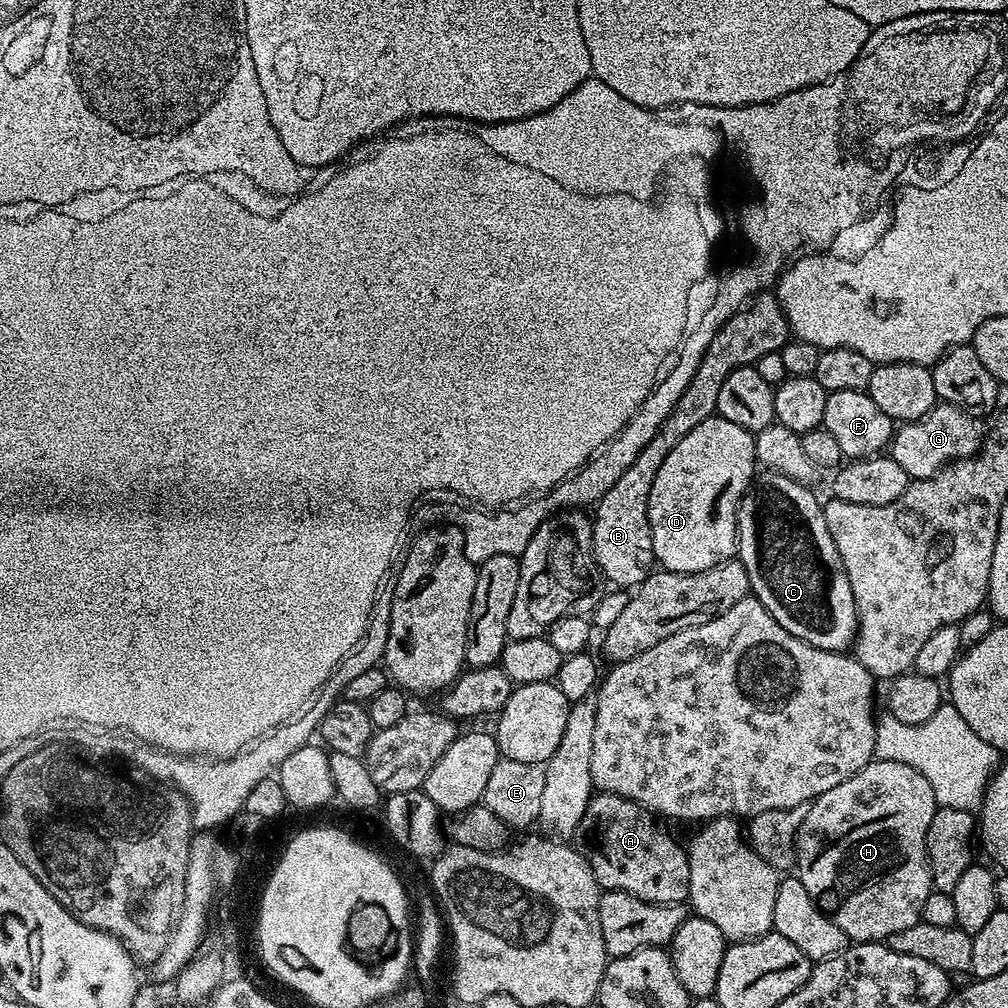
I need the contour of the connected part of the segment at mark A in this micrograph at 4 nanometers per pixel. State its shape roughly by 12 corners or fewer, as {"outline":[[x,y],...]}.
{"outline":[[596,792],[582,814],[601,889],[688,900],[690,862],[648,809]]}

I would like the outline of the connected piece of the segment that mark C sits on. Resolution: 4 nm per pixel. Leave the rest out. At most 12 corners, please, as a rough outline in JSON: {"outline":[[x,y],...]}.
{"outline":[[761,471],[736,515],[751,595],[843,653],[854,593],[807,484]]}

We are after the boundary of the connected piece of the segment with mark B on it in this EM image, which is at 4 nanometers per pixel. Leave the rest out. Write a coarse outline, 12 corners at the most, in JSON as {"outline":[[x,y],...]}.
{"outline":[[768,290],[716,331],[690,386],[626,474],[594,505],[609,585],[653,571],[648,495],[666,454],[716,415],[734,370],[780,352]]}

